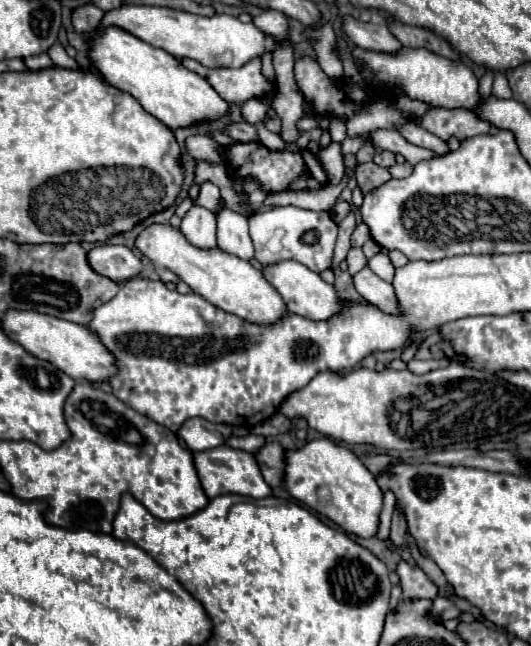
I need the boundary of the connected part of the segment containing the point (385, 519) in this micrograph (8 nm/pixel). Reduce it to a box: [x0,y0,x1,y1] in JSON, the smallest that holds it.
[375,491,396,539]

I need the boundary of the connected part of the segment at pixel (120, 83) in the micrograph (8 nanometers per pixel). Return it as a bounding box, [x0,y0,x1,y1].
[84,27,226,127]

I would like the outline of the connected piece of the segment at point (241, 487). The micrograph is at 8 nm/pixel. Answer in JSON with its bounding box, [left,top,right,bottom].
[194,445,272,499]

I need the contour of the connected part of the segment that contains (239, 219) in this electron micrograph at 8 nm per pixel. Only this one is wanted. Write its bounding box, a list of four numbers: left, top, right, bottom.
[216,209,254,261]

